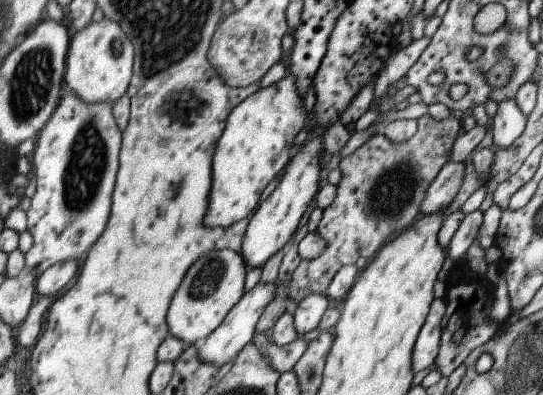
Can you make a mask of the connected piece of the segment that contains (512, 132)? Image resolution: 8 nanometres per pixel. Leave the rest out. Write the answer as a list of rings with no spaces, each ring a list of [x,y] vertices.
[[[514,98],[497,103],[495,114],[490,119],[487,141],[502,149],[510,149],[511,143],[525,128],[526,116],[518,109]]]

